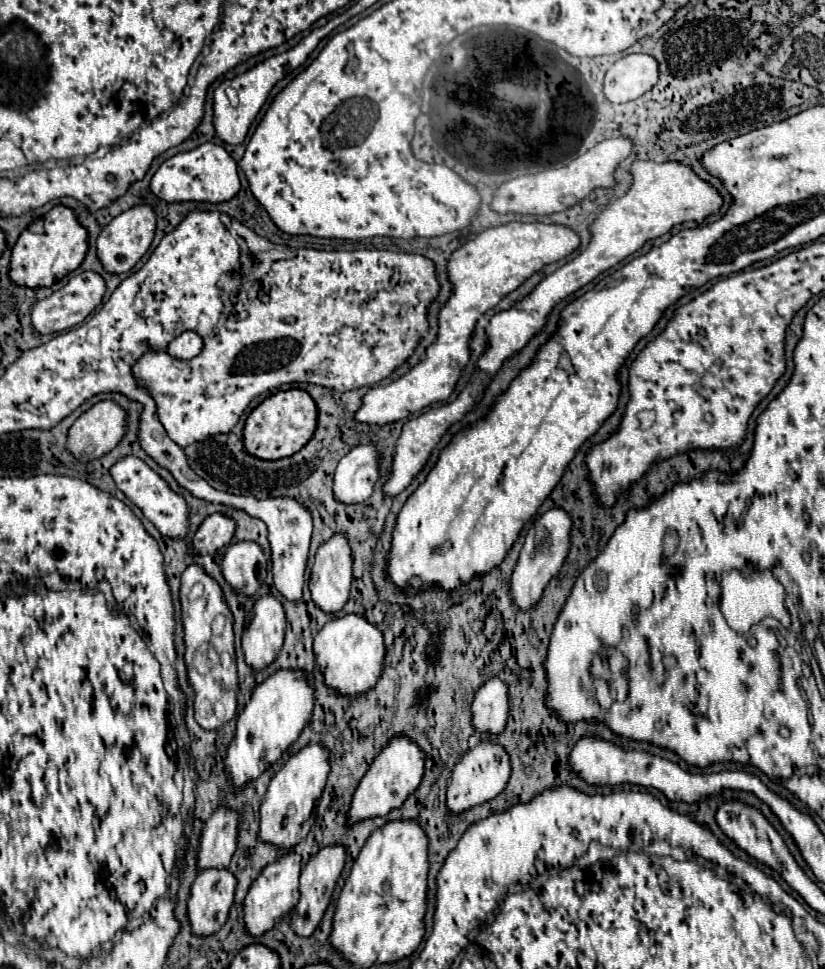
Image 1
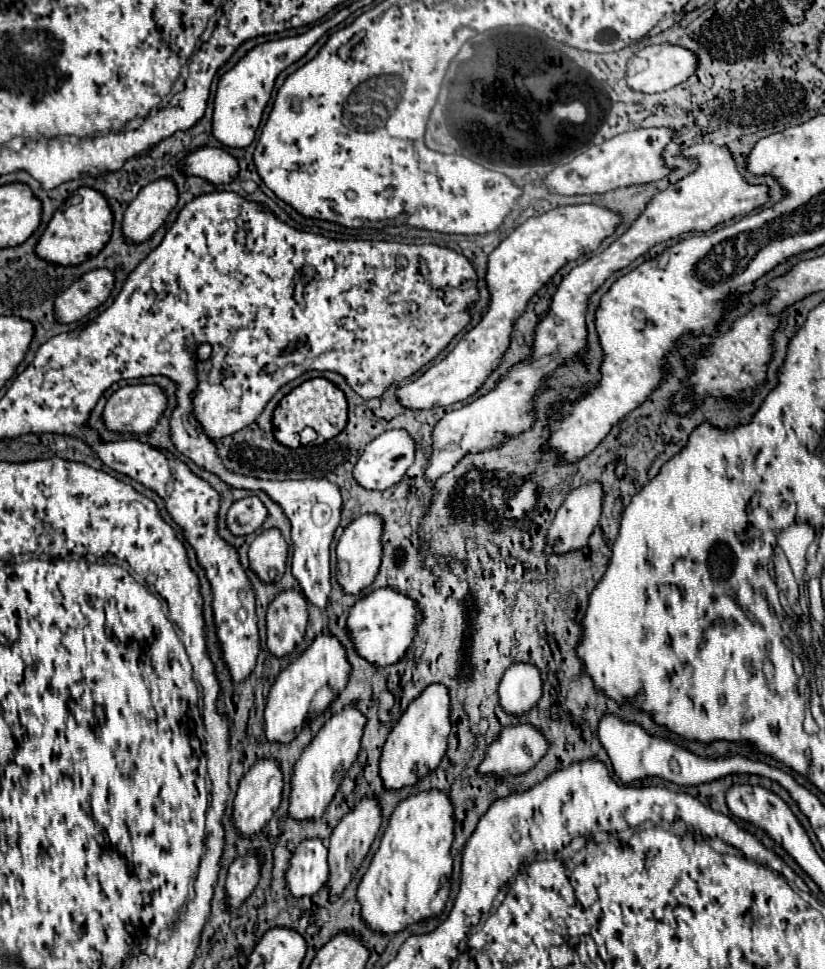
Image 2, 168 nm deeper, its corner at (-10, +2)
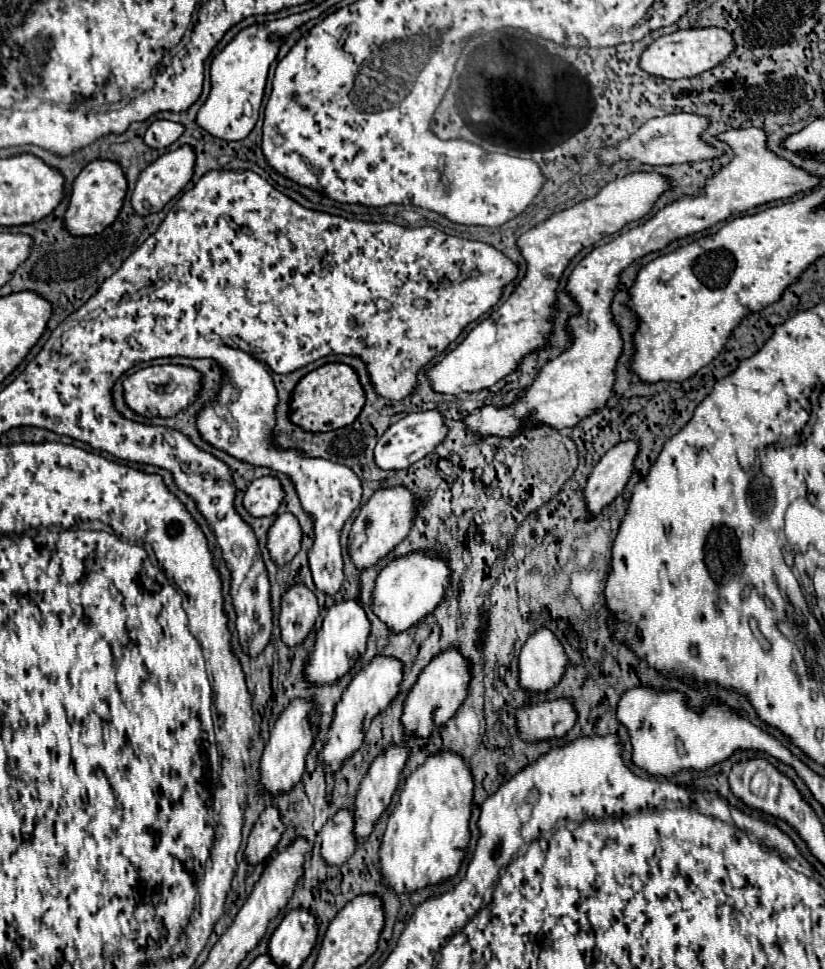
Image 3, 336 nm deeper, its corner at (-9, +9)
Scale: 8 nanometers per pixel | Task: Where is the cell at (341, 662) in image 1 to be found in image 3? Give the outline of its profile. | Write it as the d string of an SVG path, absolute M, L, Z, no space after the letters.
M415 552L387 564L375 582L373 588L373 614L387 626L389 632L405 632L413 624L421 622L433 608L443 600L445 588L449 582L449 568L445 560L437 560L427 552Z

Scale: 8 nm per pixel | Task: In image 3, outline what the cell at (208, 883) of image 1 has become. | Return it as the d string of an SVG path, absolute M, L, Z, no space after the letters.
M267 808L257 824L253 826L249 840L247 840L247 848L245 848L245 862L251 866L257 866L261 862L265 862L271 852L275 850L277 842L281 840L283 834L283 822L281 816L277 812L277 808Z

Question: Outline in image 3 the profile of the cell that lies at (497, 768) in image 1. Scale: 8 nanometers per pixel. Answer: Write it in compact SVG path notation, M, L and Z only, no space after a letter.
M565 698L519 708L515 716L517 732L521 732L521 740L529 740L529 744L563 738L575 722L573 706Z

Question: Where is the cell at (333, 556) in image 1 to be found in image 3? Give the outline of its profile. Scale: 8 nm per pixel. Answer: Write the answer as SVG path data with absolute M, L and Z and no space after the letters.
M387 488L387 490L377 490L369 502L359 510L351 534L349 534L349 542L357 542L357 548L351 552L351 560L355 568L371 568L373 564L377 564L383 556L387 556L411 530L413 526L413 518L415 518L415 498L407 488Z

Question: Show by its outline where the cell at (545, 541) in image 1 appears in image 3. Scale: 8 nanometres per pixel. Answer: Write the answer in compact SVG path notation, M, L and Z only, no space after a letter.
M621 442L613 446L593 468L583 488L583 500L589 518L597 516L617 494L623 492L633 472L635 456L637 456L637 444Z

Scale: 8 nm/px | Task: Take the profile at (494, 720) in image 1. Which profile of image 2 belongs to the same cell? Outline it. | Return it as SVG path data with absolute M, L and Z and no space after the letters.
M514 663L498 687L500 703L506 713L522 715L542 697L542 673L532 663Z

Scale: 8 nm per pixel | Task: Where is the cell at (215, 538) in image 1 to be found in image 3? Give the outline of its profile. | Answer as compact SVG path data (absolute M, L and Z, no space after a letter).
M273 476L259 478L247 486L243 494L243 508L255 518L271 516L277 512L283 496L285 494L277 478Z

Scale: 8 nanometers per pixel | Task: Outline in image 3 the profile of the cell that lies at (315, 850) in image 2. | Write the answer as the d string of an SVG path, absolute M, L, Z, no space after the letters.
M339 810L319 832L321 858L327 864L345 864L345 860L355 852L357 842L353 838L353 812Z

